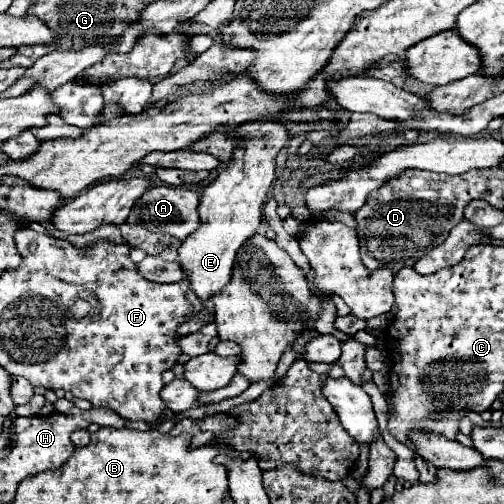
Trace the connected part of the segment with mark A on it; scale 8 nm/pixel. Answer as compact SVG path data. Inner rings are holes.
M153 186L135 202L127 222L145 226L147 230L161 230L163 234L169 234L169 236L183 240L201 226L201 218L199 218L199 212L197 212L199 198L201 196L195 190L189 190L189 188Z

